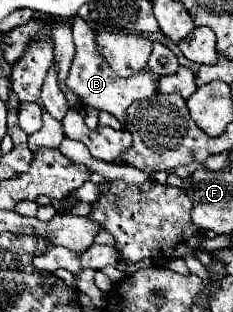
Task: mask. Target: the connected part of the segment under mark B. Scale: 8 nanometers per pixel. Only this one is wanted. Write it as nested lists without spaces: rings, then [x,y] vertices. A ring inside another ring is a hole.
[[[75,16],[72,25],[72,36],[75,45],[75,56],[70,66],[70,72],[66,76],[66,86],[78,96],[80,106],[84,108],[96,108],[96,110],[106,110],[112,116],[118,118],[118,122],[126,128],[128,120],[126,120],[126,110],[132,102],[136,100],[144,100],[144,98],[152,98],[158,94],[158,86],[156,86],[156,76],[150,70],[140,70],[134,76],[122,78],[118,76],[108,62],[104,60],[104,56],[100,56],[98,44],[96,44],[96,32],[94,28],[82,20],[82,18]]]

